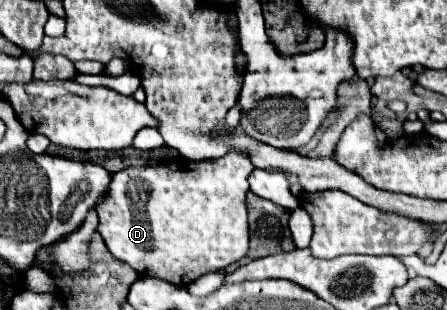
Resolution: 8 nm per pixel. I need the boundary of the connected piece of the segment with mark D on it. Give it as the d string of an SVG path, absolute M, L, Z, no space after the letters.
M230 151L220 159L206 159L206 161L188 161L188 159L174 159L174 161L166 161L160 163L156 167L128 167L122 169L118 173L112 175L110 181L110 193L108 197L98 205L98 231L104 237L104 241L108 243L110 253L128 263L140 277L156 277L162 279L166 283L178 285L178 287L188 287L188 283L196 281L200 275L206 275L208 271L218 271L218 269L226 269L230 263L236 263L238 259L242 259L248 251L248 217L246 217L246 193L248 193L248 175L252 173L254 165L250 163L246 153L238 153L238 151Z

